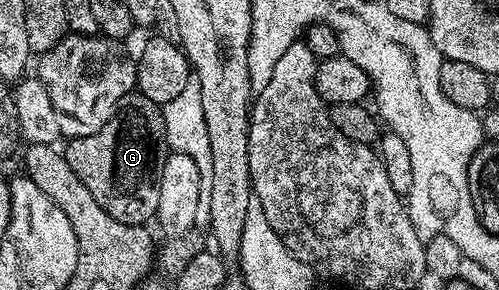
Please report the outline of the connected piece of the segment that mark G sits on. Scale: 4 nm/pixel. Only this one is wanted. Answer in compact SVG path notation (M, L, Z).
M133 93L125 97L98 133L68 139L62 153L70 169L78 173L78 181L90 189L90 197L94 197L110 217L123 223L144 225L156 218L162 166L160 147L163 143L164 113L161 104Z

